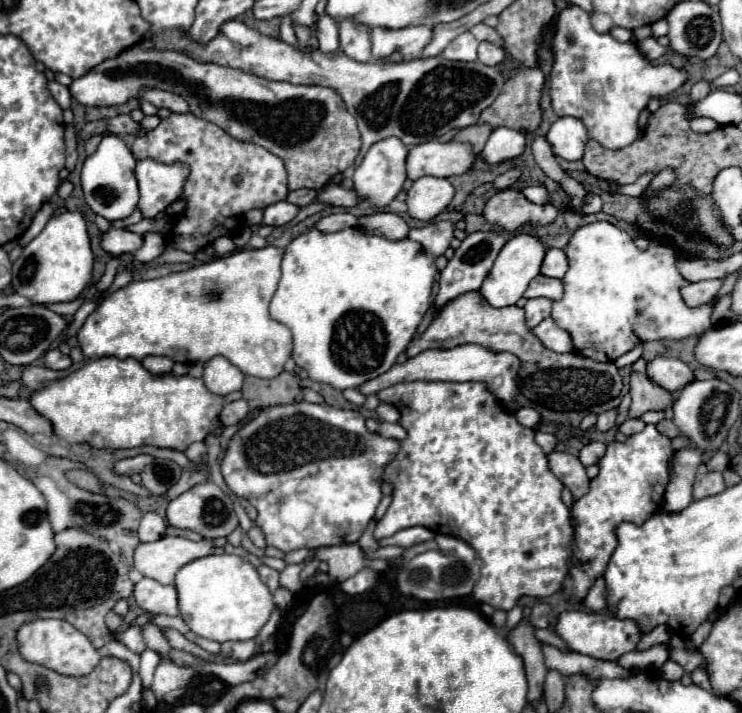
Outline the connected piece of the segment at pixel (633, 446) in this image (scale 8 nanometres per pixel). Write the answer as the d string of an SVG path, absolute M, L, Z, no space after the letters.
M645 425L641 433L629 435L625 443L613 441L607 445L607 453L599 461L599 475L591 481L589 493L573 507L573 519L577 519L575 553L573 567L563 581L563 593L569 599L585 599L593 579L607 569L611 553L617 547L617 527L621 523L629 521L633 525L643 525L643 521L663 509L673 455L675 451L671 447L671 439L661 435L655 425Z

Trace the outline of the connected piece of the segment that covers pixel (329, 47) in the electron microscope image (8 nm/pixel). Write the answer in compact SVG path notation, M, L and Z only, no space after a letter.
M319 1L319 9L315 9L315 13L319 13L319 25L315 25L315 35L319 39L319 49L323 53L333 53L339 49L339 27L335 21L331 21L331 17L327 17L327 13L323 13L325 5L323 1Z

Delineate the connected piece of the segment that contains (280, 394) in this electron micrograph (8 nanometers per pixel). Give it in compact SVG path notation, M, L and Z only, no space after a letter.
M283 371L273 379L259 379L247 375L243 381L243 399L249 401L251 409L265 409L269 405L285 405L297 401L301 385L293 373Z

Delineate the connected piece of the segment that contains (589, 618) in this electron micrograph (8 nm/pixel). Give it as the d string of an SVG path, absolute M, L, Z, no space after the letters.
M563 611L563 613L559 613L555 633L573 651L595 657L595 659L609 659L609 661L617 661L623 653L635 651L635 645L643 635L643 631L631 619L617 619L615 615L603 615L603 613L593 613L593 611Z

